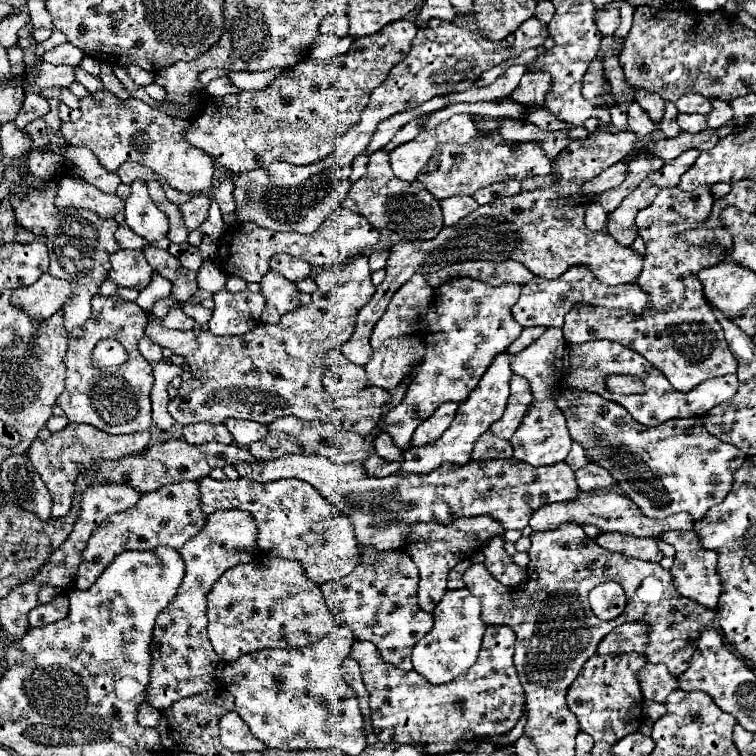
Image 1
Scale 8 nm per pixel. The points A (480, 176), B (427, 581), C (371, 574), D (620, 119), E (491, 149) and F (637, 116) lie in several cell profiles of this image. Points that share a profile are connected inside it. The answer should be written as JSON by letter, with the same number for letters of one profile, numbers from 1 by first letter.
{"A":1,"B":2,"C":3,"D":4,"E":1,"F":5}

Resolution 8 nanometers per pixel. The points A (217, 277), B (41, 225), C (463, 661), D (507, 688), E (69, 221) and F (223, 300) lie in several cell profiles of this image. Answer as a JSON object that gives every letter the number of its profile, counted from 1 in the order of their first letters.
{"A":1,"B":2,"C":3,"D":4,"E":2,"F":5}

